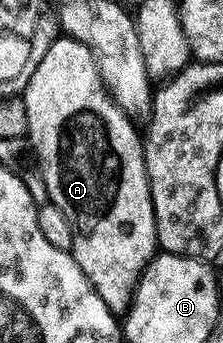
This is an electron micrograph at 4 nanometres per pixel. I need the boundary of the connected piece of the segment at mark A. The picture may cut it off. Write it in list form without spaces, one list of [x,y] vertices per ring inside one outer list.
[[[61,35],[58,38],[58,41],[49,50],[45,49],[40,54],[40,61],[35,65],[35,75],[31,75],[29,86],[23,91],[28,123],[27,141],[31,146],[32,152],[33,149],[37,152],[35,165],[40,172],[43,183],[47,187],[48,204],[59,207],[59,211],[63,211],[63,215],[73,232],[73,247],[71,252],[75,263],[83,271],[83,275],[91,283],[91,287],[99,295],[99,299],[103,299],[103,303],[107,303],[107,307],[111,312],[114,315],[125,315],[128,314],[130,306],[133,303],[137,292],[137,285],[141,282],[142,274],[148,268],[149,262],[153,260],[159,249],[155,215],[153,214],[153,200],[151,199],[151,191],[149,190],[149,176],[145,170],[143,137],[142,134],[137,134],[137,129],[133,126],[136,124],[109,96],[109,90],[101,82],[101,73],[97,70],[97,64],[91,55],[91,51],[87,47],[83,47],[83,43],[79,43],[73,37]]]

